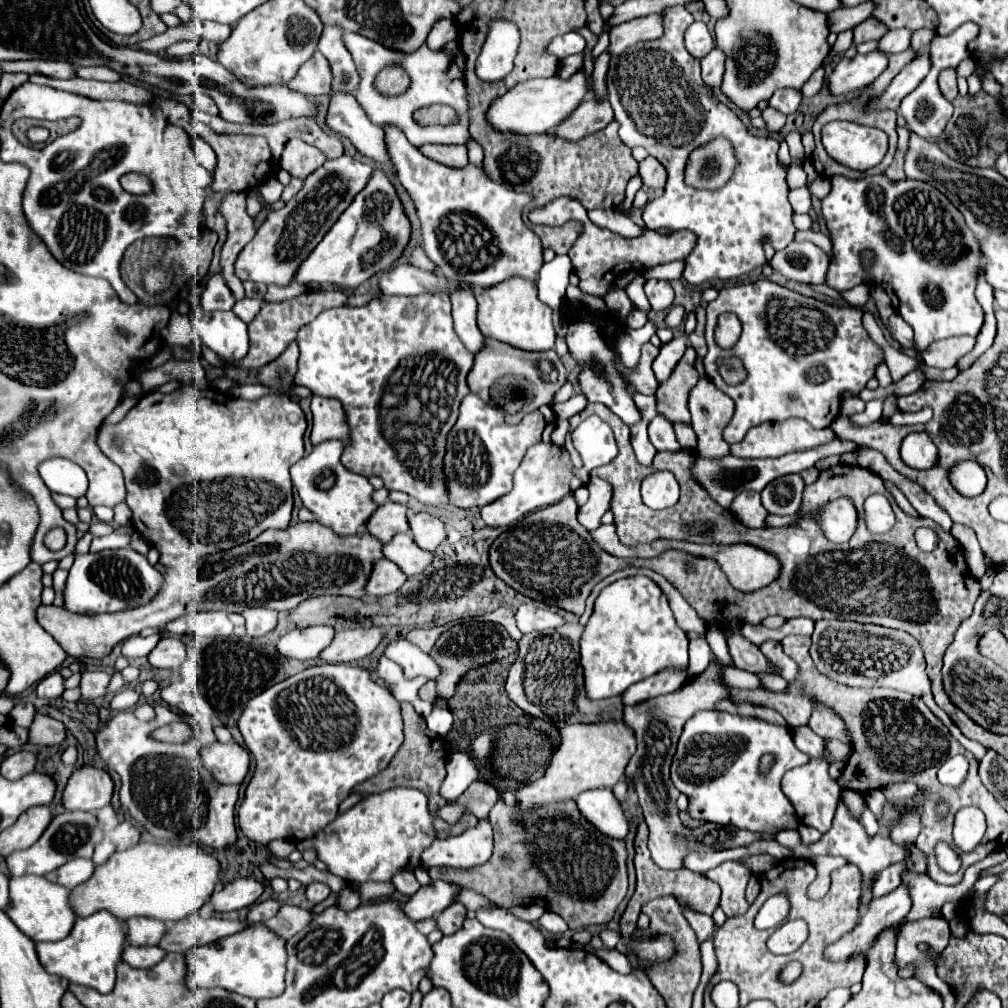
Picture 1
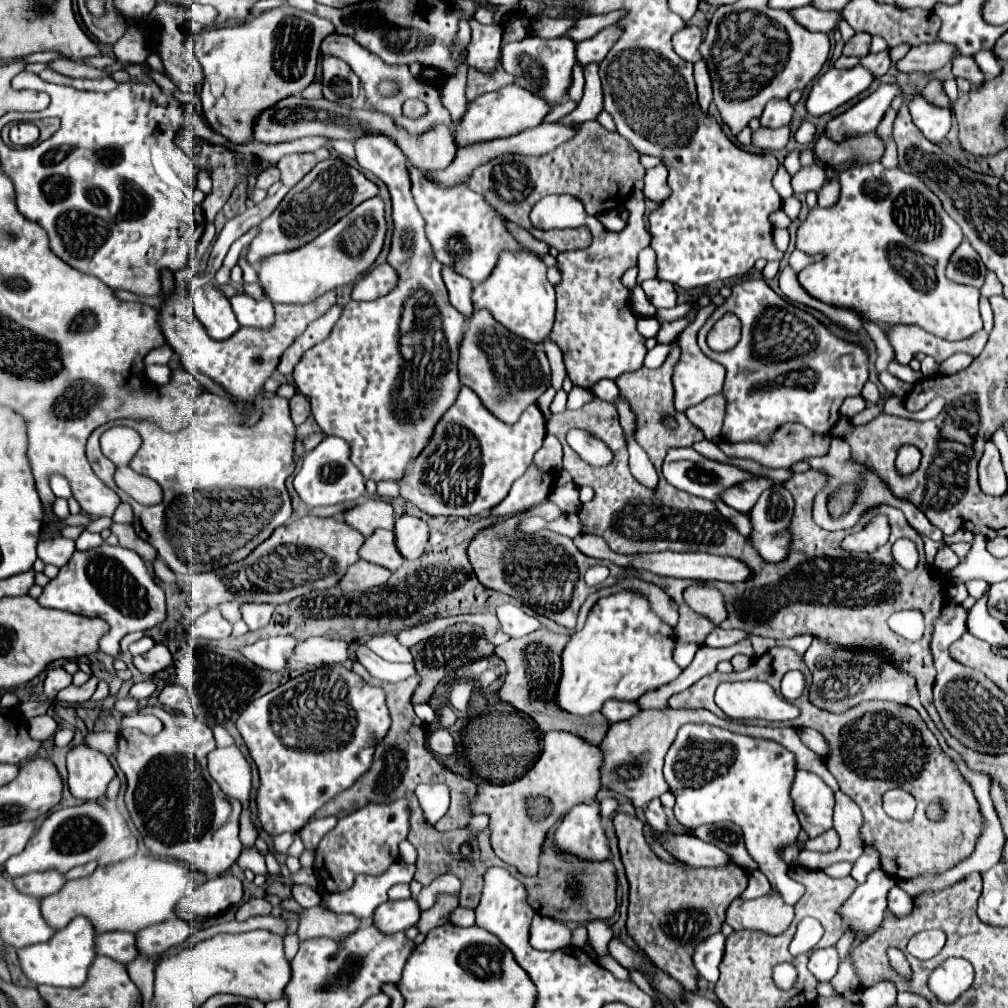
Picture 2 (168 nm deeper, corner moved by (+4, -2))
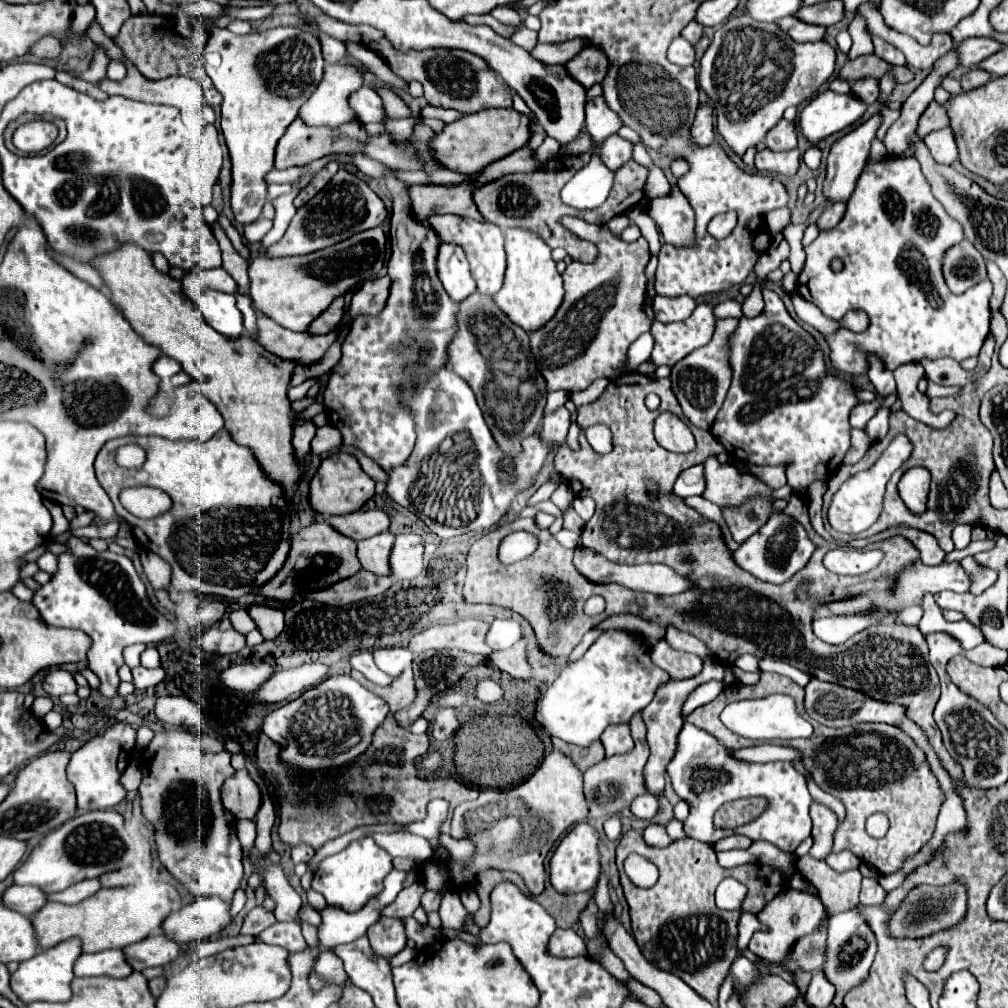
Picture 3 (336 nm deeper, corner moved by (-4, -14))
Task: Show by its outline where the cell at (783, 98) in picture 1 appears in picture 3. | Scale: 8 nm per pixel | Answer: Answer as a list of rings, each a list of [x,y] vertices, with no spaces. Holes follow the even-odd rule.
[[[788,120],[778,122],[778,126],[774,126],[768,134],[766,134],[766,146],[774,152],[780,150],[792,150],[798,146],[798,138],[796,138],[796,130],[794,124]]]

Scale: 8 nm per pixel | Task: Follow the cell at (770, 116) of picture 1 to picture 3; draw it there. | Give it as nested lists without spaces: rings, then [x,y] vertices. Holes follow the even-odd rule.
[[[762,150],[756,154],[756,170],[758,172],[770,172],[780,176],[794,176],[800,166],[800,152],[788,150],[788,152],[772,152]]]

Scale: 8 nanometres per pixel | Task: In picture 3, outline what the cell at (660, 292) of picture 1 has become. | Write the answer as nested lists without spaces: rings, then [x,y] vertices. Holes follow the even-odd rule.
[[[656,296],[652,304],[654,320],[658,322],[682,322],[690,318],[694,308],[696,308],[696,300],[690,296],[680,296],[680,298]]]

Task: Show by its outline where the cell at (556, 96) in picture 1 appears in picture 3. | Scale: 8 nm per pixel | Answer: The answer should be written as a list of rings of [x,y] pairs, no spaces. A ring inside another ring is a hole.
[[[500,108],[480,110],[476,114],[462,116],[446,124],[442,132],[434,134],[434,138],[430,140],[432,160],[452,172],[478,174],[480,170],[484,170],[484,166],[504,158],[506,154],[512,154],[520,146],[526,146],[530,140],[528,124],[530,124],[528,116],[516,110],[500,110]]]

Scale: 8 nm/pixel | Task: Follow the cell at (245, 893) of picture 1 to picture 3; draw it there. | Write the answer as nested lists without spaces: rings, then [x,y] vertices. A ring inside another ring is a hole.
[[[196,898],[162,922],[162,934],[178,944],[192,944],[218,934],[230,924],[230,904],[220,898]]]

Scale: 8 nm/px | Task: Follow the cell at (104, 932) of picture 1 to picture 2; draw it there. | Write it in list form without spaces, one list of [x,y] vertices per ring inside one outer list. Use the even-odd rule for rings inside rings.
[[[74,918],[66,928],[58,930],[54,938],[44,944],[34,944],[18,950],[18,960],[22,972],[34,984],[48,984],[48,986],[62,986],[62,988],[80,988],[88,980],[88,970],[96,960],[96,930],[88,918]]]

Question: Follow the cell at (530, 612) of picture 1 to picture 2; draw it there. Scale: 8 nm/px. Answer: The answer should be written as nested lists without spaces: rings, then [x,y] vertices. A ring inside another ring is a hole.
[[[514,604],[500,606],[500,610],[496,610],[496,616],[502,624],[502,630],[512,638],[526,636],[542,626],[536,616],[530,616],[528,612],[524,612],[520,606],[514,606]]]

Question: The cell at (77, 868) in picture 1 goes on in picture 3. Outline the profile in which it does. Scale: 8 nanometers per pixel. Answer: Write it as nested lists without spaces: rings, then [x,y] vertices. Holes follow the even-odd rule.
[[[14,884],[2,894],[2,902],[10,910],[32,916],[46,904],[46,894],[36,886],[16,886]]]

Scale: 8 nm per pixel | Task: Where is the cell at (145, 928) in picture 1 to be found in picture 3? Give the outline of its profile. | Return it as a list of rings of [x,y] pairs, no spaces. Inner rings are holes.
[[[104,950],[96,954],[82,954],[76,960],[74,976],[110,976],[110,978],[124,978],[132,974],[122,950]]]

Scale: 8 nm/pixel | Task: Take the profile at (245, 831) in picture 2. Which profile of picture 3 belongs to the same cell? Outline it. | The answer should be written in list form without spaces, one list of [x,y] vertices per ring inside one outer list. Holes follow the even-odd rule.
[[[238,770],[222,786],[222,804],[236,818],[254,820],[260,808],[262,796],[256,782],[250,778],[248,770]]]

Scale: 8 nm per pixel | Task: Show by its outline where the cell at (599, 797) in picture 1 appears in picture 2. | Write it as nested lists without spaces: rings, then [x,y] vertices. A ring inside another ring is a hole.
[[[598,802],[574,806],[558,824],[554,838],[562,852],[582,860],[606,860],[610,856]]]

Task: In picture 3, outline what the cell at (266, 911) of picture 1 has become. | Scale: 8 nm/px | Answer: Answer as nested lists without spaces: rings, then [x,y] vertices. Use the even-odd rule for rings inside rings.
[[[256,906],[252,908],[242,924],[242,934],[250,934],[250,936],[258,936],[262,930],[266,930],[268,926],[272,926],[276,922],[274,914],[270,910],[266,910],[264,906]]]

